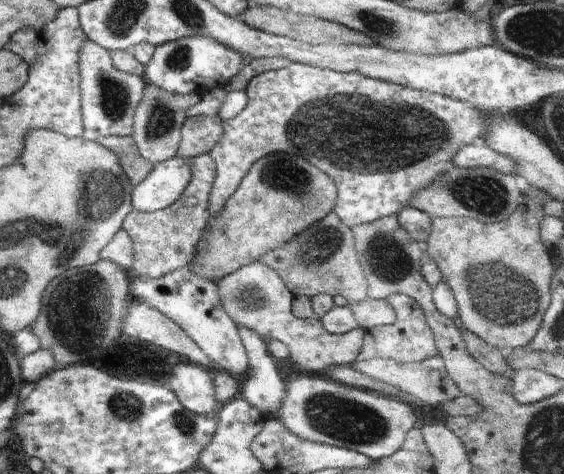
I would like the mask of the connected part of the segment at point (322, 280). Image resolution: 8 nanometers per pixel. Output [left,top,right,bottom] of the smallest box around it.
[258,210,368,304]

